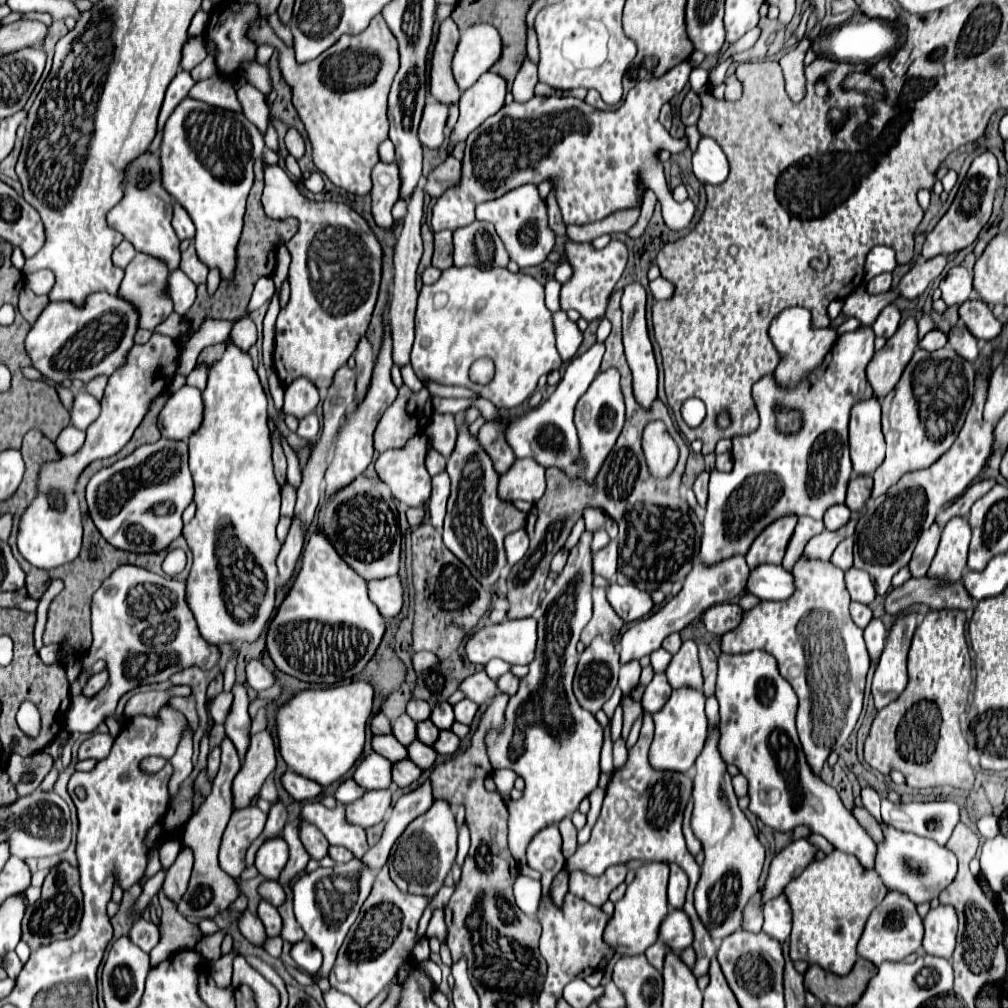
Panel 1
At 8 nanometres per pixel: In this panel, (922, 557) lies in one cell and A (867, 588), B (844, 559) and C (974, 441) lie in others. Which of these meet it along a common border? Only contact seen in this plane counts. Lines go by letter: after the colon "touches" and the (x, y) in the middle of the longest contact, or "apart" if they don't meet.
A: apart
B: apart
C: touches (917, 541)

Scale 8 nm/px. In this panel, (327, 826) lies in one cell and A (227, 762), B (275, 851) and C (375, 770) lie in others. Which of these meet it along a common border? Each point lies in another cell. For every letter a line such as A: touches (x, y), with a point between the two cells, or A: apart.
A: apart
B: apart
C: apart

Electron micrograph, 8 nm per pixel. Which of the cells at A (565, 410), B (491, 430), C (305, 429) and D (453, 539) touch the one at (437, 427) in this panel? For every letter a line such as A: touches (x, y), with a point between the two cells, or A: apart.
A: touches (444, 413)
B: apart
C: apart
D: touches (455, 444)

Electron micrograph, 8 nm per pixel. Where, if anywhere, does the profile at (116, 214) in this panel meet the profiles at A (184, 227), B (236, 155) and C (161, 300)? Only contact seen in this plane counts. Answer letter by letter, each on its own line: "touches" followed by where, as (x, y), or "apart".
A: touches (172, 224)
B: touches (160, 178)
C: touches (156, 259)

